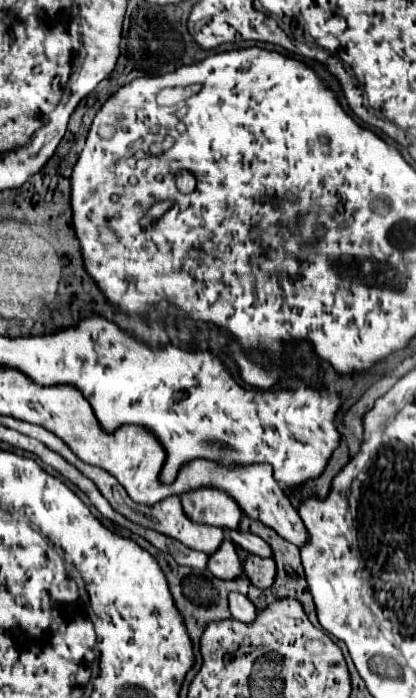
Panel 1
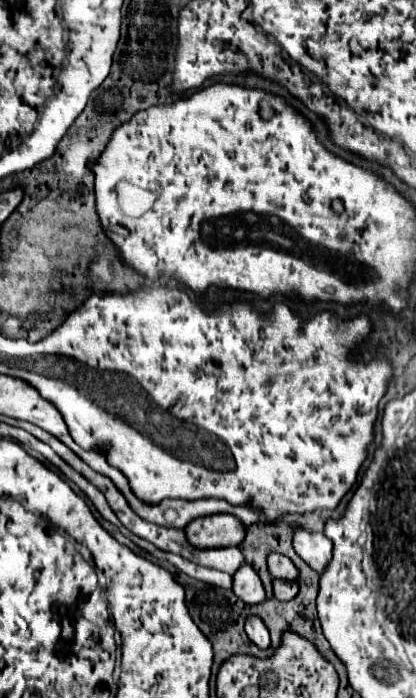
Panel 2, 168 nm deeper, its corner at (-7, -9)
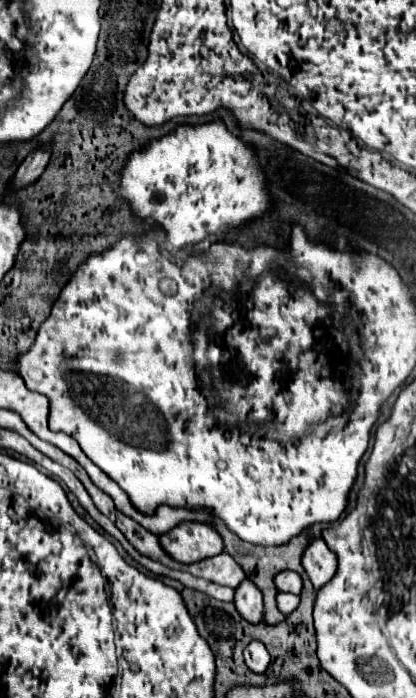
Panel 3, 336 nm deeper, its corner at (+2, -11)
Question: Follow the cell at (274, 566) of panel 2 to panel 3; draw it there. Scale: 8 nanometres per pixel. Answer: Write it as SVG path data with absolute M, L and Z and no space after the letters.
M281 572L275 576L275 586L279 592L291 592L291 594L301 594L303 580L295 572Z

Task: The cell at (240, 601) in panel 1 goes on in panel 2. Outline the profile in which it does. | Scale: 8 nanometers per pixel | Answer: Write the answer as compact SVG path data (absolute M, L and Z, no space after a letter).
M248 614L248 622L244 622L244 630L248 634L248 638L258 646L258 648L268 648L270 646L270 634L268 628L264 626L264 622L260 622L260 618L256 618L254 614Z

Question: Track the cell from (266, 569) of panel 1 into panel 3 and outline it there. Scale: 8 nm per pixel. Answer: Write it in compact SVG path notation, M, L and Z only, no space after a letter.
M281 592L281 594L277 596L277 606L279 606L279 610L281 610L285 616L289 616L289 614L299 606L299 596Z

